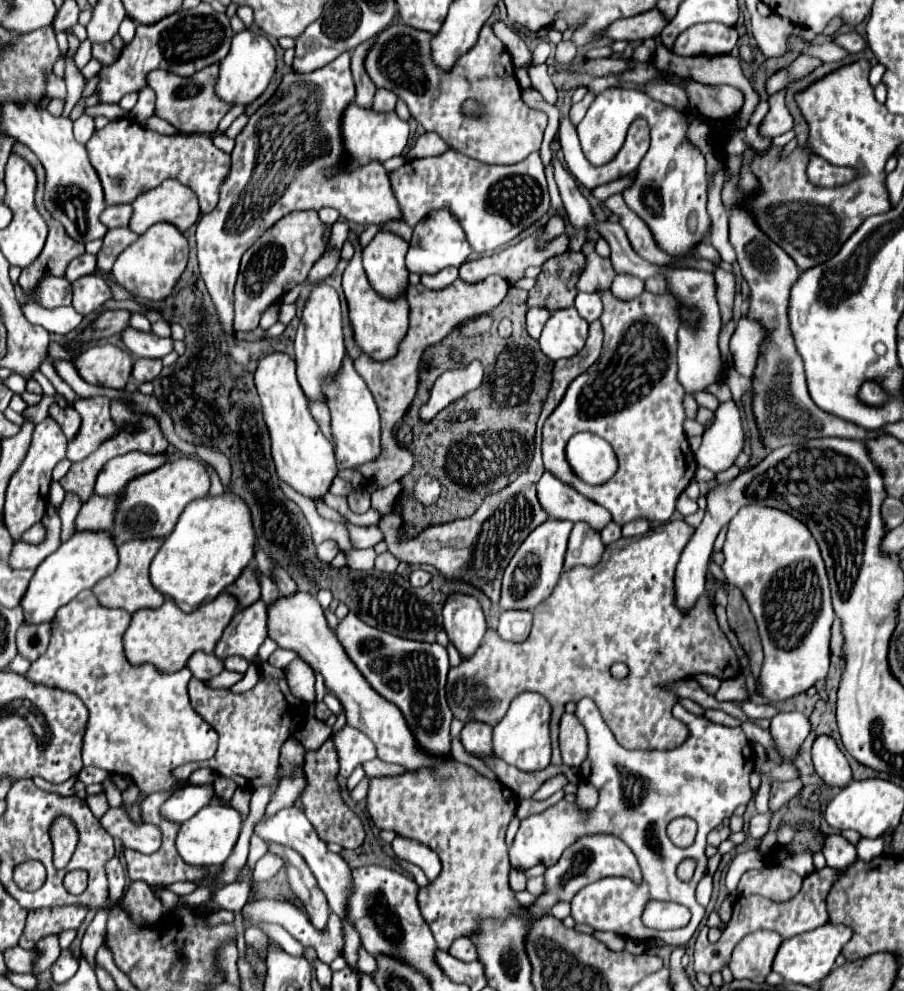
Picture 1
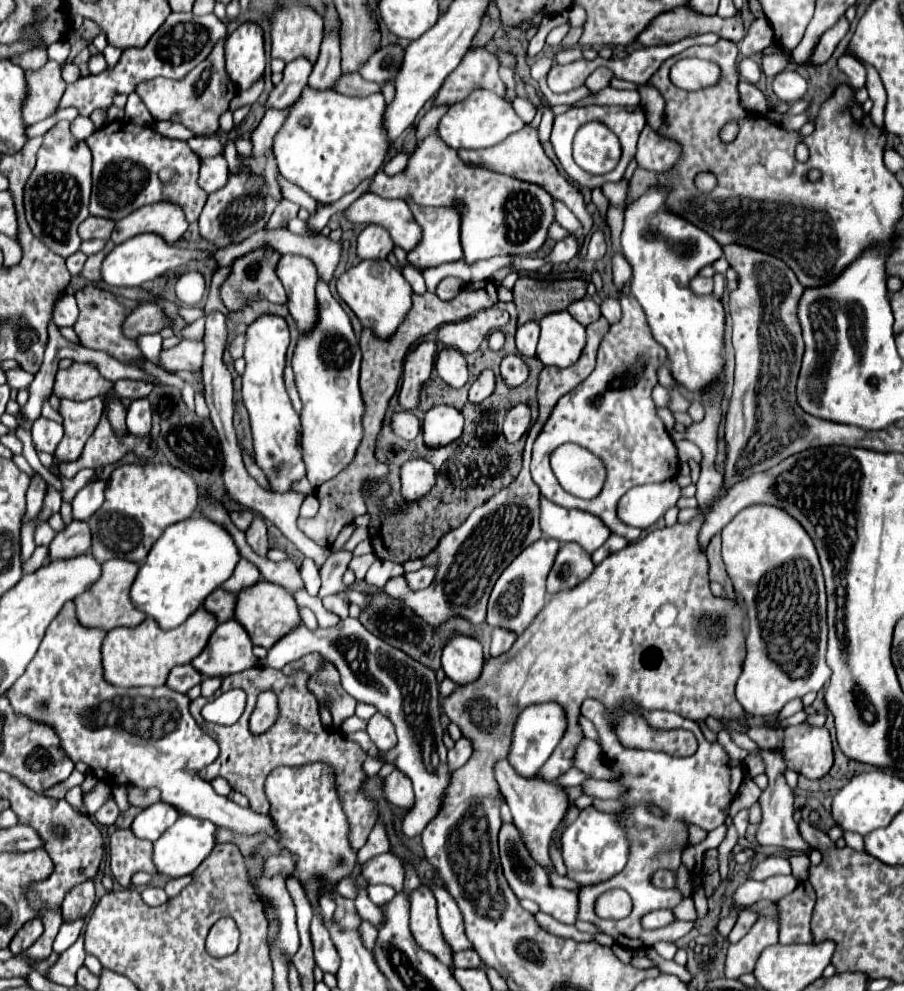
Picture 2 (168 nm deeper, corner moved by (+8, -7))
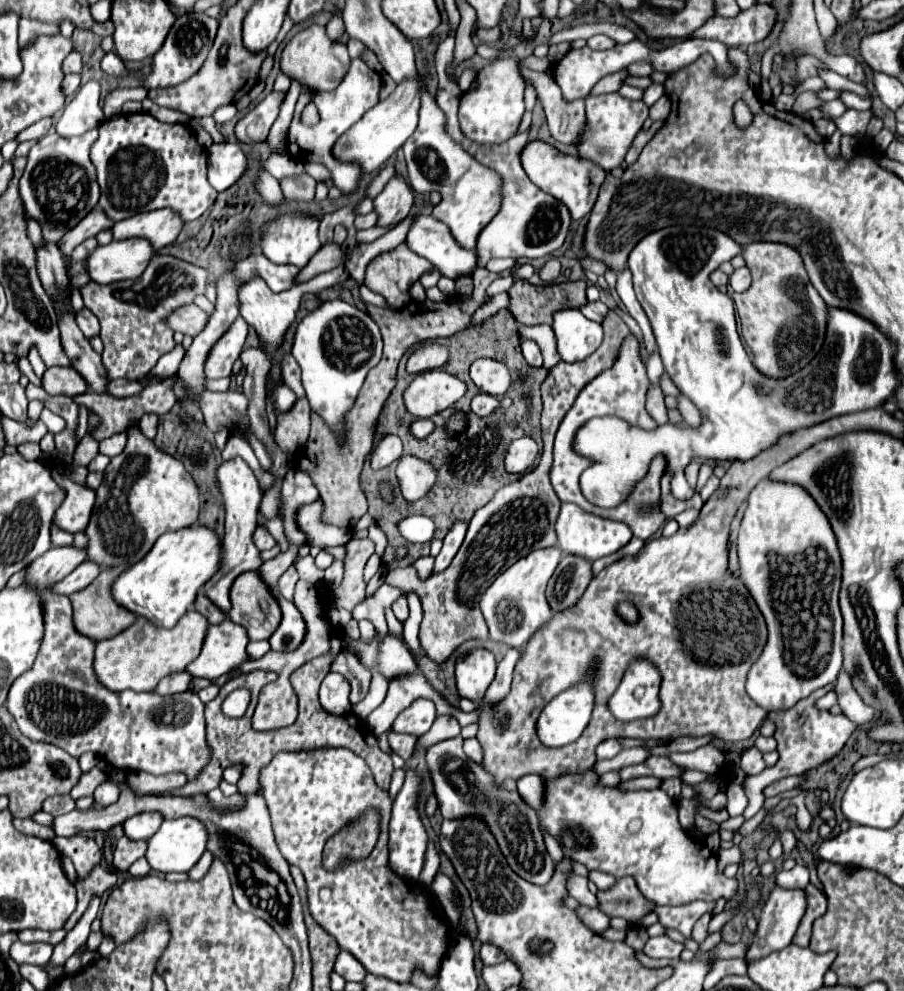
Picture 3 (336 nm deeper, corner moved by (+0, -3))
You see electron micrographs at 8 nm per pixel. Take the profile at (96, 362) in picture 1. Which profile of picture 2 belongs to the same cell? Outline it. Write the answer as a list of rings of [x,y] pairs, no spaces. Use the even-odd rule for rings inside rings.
[[[72,362],[70,368],[58,370],[54,394],[68,400],[90,400],[112,392],[114,382],[106,380],[90,362]]]

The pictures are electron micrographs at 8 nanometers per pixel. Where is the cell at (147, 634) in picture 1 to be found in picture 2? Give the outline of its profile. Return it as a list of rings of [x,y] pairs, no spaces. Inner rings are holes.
[[[196,610],[182,626],[172,630],[162,630],[154,618],[146,618],[142,624],[134,628],[114,628],[108,632],[102,644],[102,666],[104,676],[114,686],[162,686],[170,670],[178,664],[190,664],[206,646],[210,634],[218,626],[214,614],[208,610]]]

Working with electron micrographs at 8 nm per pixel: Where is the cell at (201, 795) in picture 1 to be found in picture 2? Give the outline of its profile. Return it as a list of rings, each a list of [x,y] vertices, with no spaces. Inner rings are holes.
[[[156,802],[148,808],[144,808],[136,820],[132,822],[132,830],[138,838],[146,840],[156,840],[168,826],[172,826],[180,818],[178,808],[166,804],[166,802]]]

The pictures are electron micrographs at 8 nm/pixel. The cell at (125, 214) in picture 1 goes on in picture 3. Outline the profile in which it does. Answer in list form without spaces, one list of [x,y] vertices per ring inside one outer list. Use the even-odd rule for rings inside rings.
[[[96,206],[84,220],[80,220],[72,230],[68,230],[60,240],[58,240],[58,248],[60,254],[66,258],[72,254],[72,250],[82,244],[86,238],[96,236],[100,230],[104,228],[112,228],[114,222],[110,222],[110,218],[106,218],[106,214]]]

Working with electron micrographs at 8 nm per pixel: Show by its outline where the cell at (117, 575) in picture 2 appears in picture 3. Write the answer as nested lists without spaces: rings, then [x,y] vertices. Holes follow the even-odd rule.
[[[118,566],[118,568],[106,568],[98,574],[98,578],[86,586],[86,590],[80,590],[78,594],[70,594],[70,602],[72,602],[72,620],[74,620],[74,628],[78,634],[88,636],[94,642],[100,640],[108,640],[114,638],[116,634],[120,634],[122,630],[126,630],[128,626],[134,624],[134,614],[130,614],[128,610],[122,610],[122,606],[118,606],[112,598],[110,598],[110,586],[112,586],[112,578],[116,578],[118,572],[122,572],[122,568],[126,566]]]

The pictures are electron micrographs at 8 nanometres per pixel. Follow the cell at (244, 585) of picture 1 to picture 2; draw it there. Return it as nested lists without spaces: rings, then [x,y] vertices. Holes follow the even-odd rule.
[[[218,588],[218,590],[214,590],[214,594],[210,594],[210,598],[206,598],[204,608],[210,610],[218,618],[218,622],[232,620],[234,608],[236,608],[236,594],[228,592],[224,588]]]

